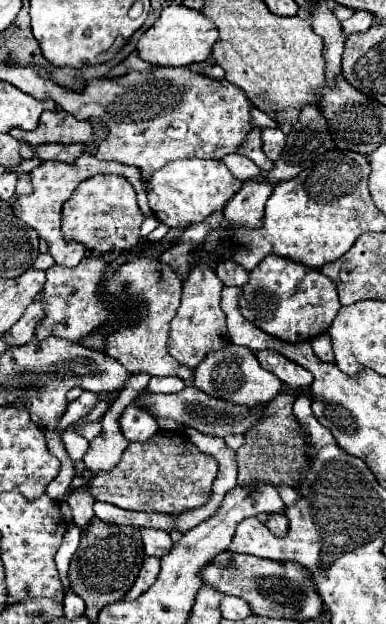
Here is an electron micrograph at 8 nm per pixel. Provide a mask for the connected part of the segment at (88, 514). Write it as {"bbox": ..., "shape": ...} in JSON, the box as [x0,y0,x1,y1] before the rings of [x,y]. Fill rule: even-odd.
{"bbox":[68,487,94,529],"shape":[[[80,487],[80,491],[74,491],[74,493],[68,497],[68,505],[70,505],[70,509],[72,509],[74,523],[76,523],[80,529],[86,529],[86,525],[90,525],[90,519],[94,517],[94,511],[92,511],[94,497],[90,497],[88,487]]]}

